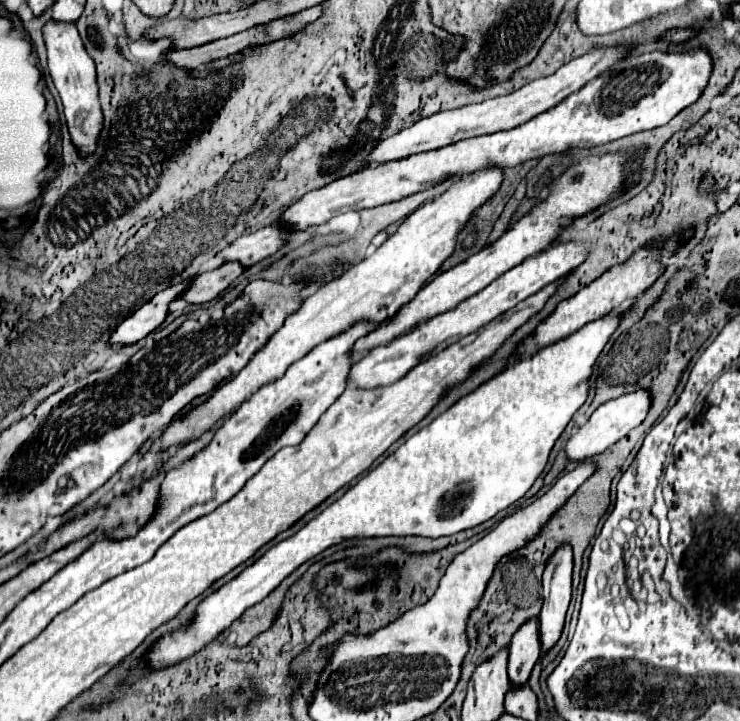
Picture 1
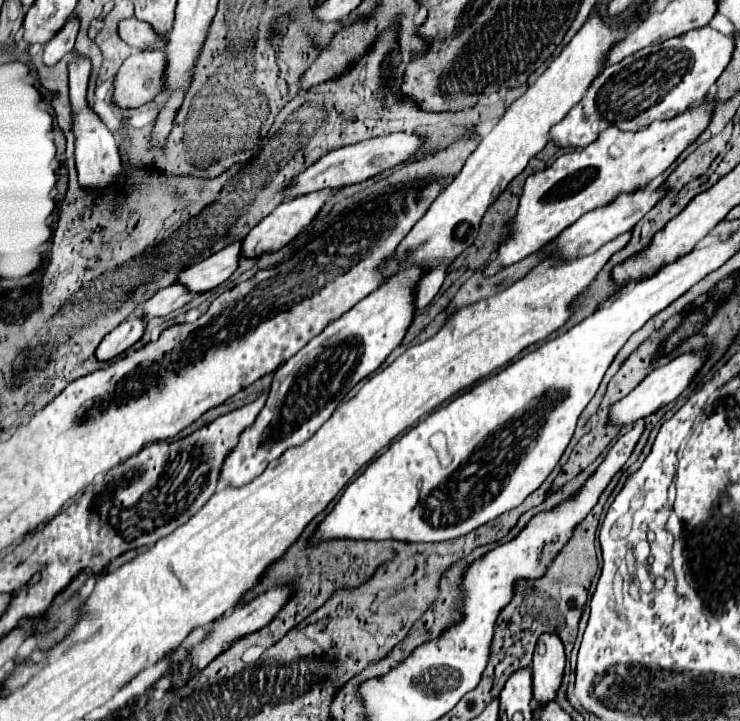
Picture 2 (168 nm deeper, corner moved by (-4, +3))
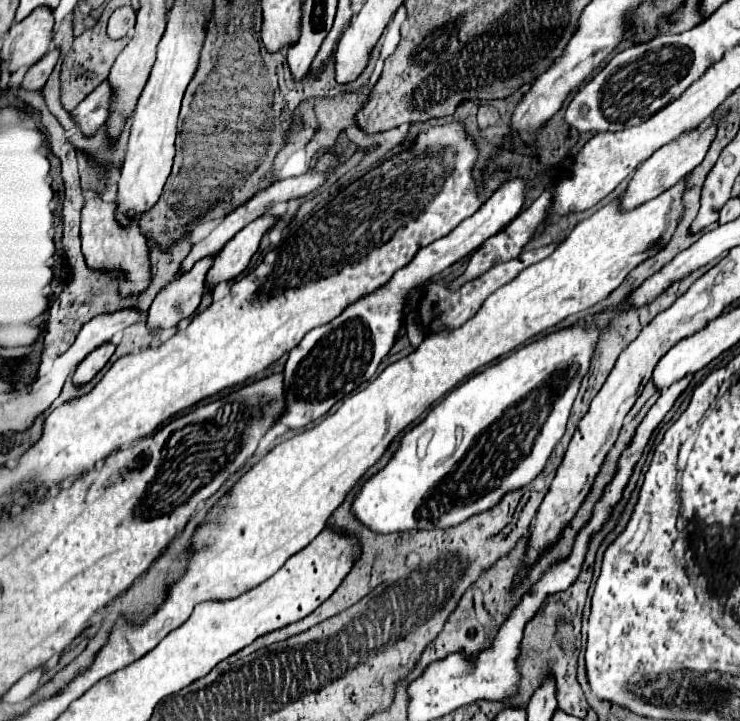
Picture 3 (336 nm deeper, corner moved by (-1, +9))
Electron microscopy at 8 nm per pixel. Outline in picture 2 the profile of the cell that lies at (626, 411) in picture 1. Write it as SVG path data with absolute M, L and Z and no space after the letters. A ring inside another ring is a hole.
M704 350L682 354L682 356L674 358L672 362L668 362L668 364L656 368L654 372L650 372L632 392L628 392L622 400L618 400L618 402L614 402L610 406L608 424L624 428L624 426L630 426L630 424L634 424L634 422L638 422L638 420L642 420L642 418L658 412L660 408L668 406L674 398L678 398L686 390L686 386L690 384L692 376L700 370L700 366L702 366L702 362L704 362L706 356L708 356L708 352L704 352Z

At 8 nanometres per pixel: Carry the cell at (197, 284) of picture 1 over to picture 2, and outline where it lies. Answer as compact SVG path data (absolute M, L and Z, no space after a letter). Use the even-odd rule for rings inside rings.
M174 284L174 286L162 288L150 300L146 300L142 306L138 306L134 316L146 316L146 318L166 316L166 314L186 306L194 298L198 298L198 296L190 296L190 292L186 292L186 288L182 288L182 284Z

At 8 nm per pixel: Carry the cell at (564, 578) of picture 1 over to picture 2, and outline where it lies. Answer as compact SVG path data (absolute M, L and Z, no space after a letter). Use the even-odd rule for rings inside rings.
M556 634L540 636L532 660L532 688L536 702L546 704L554 700L562 680L564 664L566 664L566 656L564 656L562 640L558 640Z

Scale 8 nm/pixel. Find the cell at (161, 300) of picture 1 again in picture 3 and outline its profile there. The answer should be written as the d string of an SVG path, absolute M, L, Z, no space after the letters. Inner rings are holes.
M103 344L99 350L93 350L93 352L77 366L77 370L75 370L75 374L73 374L73 384L75 384L75 386L83 386L83 384L91 382L91 380L99 374L99 370L107 364L107 360L113 356L113 352L115 352L115 346L113 346L113 344Z

